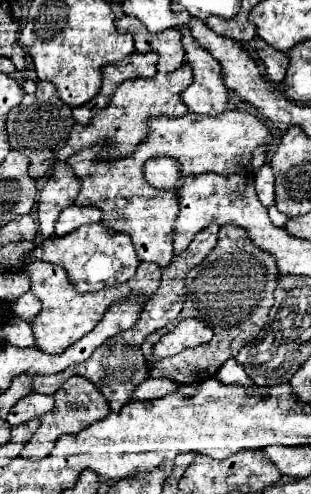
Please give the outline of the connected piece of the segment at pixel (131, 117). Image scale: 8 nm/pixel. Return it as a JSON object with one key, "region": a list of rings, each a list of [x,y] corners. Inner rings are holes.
{"region":[[[183,62],[175,72],[171,74],[161,74],[157,72],[153,78],[133,78],[123,82],[115,94],[113,100],[107,108],[103,108],[99,114],[93,116],[93,120],[87,126],[75,124],[73,132],[69,134],[67,146],[63,148],[63,154],[75,154],[83,148],[93,146],[95,142],[107,140],[111,144],[111,154],[113,156],[125,156],[131,154],[137,144],[143,142],[143,138],[147,138],[147,120],[149,116],[155,114],[165,114],[165,116],[185,116],[189,110],[185,106],[185,102],[181,100],[181,92],[191,84],[191,66],[187,62]]]}

